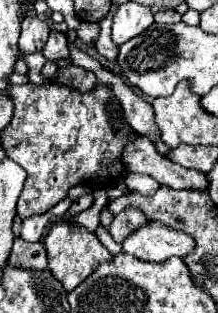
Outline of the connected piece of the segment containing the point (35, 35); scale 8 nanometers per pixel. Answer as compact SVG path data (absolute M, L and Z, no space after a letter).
M25 16L21 22L21 36L19 36L19 48L23 54L41 52L51 28L47 22L39 20L37 16Z

